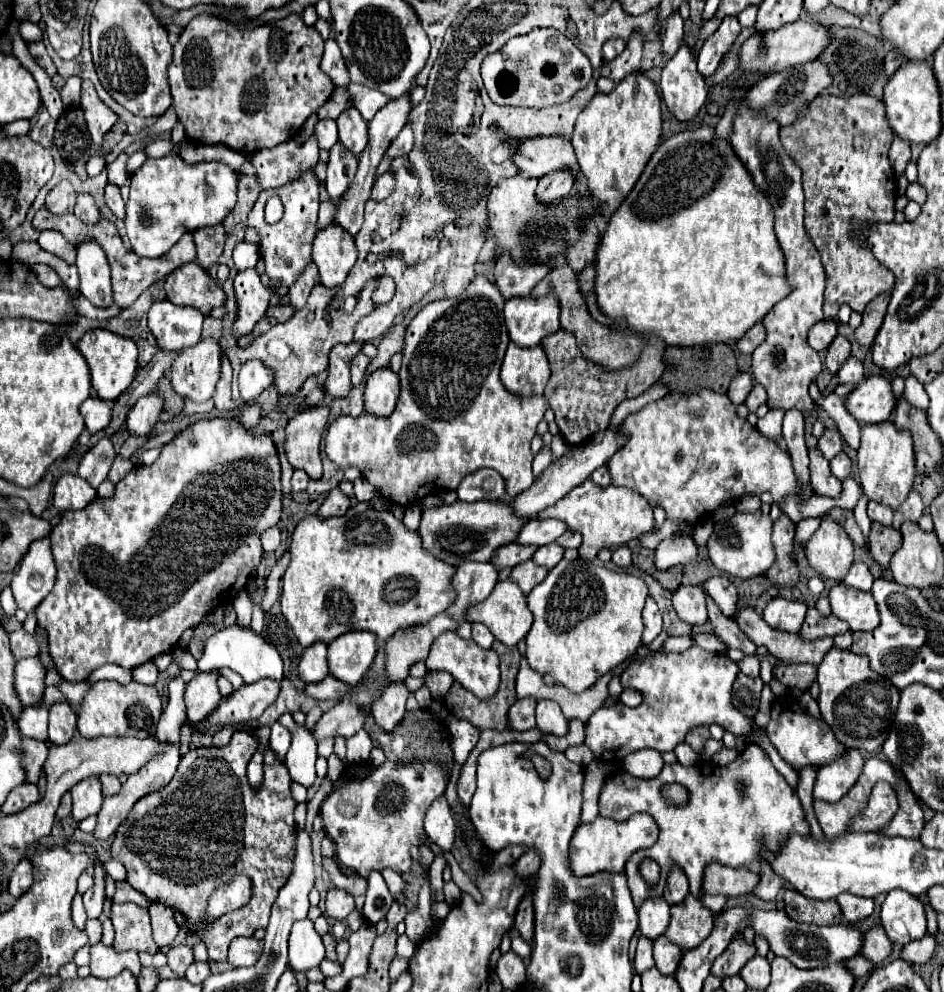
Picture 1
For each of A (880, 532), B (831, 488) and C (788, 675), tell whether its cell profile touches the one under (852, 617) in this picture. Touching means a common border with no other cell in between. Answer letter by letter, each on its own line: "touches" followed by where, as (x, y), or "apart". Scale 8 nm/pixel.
A: apart
B: apart
C: apart

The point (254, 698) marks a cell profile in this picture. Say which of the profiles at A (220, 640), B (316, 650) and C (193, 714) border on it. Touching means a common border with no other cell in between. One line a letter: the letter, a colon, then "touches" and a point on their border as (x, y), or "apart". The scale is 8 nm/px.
A: touches (264, 678)
B: apart
C: touches (212, 711)

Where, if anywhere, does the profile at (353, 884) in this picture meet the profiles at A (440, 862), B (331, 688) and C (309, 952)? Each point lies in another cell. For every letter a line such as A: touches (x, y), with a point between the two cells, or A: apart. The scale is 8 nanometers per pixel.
A: apart
B: apart
C: apart

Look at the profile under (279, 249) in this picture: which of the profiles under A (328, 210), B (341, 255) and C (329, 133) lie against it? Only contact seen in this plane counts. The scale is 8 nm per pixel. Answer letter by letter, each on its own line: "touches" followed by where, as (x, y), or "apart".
A: touches (317, 217)
B: touches (311, 245)
C: apart

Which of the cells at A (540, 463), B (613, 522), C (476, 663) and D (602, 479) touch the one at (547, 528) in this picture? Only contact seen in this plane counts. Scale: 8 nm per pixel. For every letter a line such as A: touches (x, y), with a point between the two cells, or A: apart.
A: apart
B: touches (556, 518)
C: apart
D: apart

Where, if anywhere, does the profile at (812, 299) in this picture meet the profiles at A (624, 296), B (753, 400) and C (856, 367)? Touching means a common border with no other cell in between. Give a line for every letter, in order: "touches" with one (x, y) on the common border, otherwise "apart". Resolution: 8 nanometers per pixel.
A: touches (773, 225)
B: touches (764, 390)
C: apart

